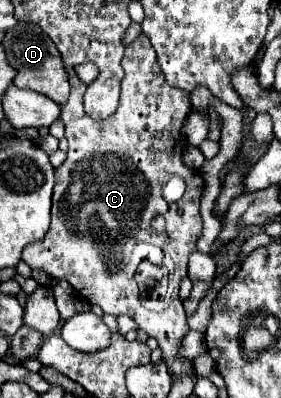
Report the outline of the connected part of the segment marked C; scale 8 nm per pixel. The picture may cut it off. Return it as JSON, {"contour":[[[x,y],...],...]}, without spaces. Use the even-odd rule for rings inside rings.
{"contour":[[[140,33],[128,47],[126,47],[126,53],[124,53],[124,59],[122,59],[122,67],[124,67],[124,79],[122,79],[122,91],[120,91],[120,105],[118,109],[104,121],[94,121],[90,115],[86,115],[84,107],[82,107],[82,97],[84,97],[84,91],[86,91],[86,83],[80,81],[76,75],[70,77],[70,99],[66,105],[62,105],[62,123],[66,127],[66,139],[70,143],[70,149],[68,149],[68,157],[66,161],[56,169],[56,185],[54,185],[54,197],[52,197],[52,223],[50,223],[50,231],[46,233],[46,237],[38,243],[32,243],[32,247],[28,245],[22,253],[22,261],[30,267],[30,269],[42,269],[46,271],[48,275],[52,275],[54,279],[64,279],[68,281],[76,293],[80,293],[90,305],[100,305],[104,313],[110,313],[110,315],[128,315],[136,321],[138,329],[144,331],[148,337],[156,339],[158,341],[158,347],[162,349],[162,361],[166,363],[168,367],[168,373],[172,375],[172,379],[186,379],[190,377],[192,381],[196,381],[196,371],[194,371],[194,361],[192,359],[184,359],[180,357],[180,347],[182,347],[182,339],[186,337],[186,333],[190,331],[188,323],[186,323],[186,313],[184,309],[170,309],[170,307],[162,307],[162,295],[164,295],[164,287],[168,285],[178,285],[182,277],[186,277],[186,271],[188,271],[188,257],[192,253],[196,253],[196,241],[202,233],[202,217],[200,217],[200,199],[202,199],[202,193],[204,193],[204,179],[198,171],[192,171],[188,167],[184,167],[182,163],[182,133],[180,133],[180,127],[184,125],[186,117],[188,117],[188,111],[192,109],[190,105],[190,95],[186,91],[180,91],[176,87],[170,87],[164,77],[162,77],[162,71],[156,63],[156,53],[152,51],[152,45],[148,43],[148,39],[144,37],[144,33]],[[170,175],[180,175],[184,181],[186,181],[186,191],[182,195],[180,201],[176,203],[168,203],[164,197],[162,197],[162,187],[166,183],[166,179],[170,179]],[[154,215],[164,215],[166,217],[166,233],[158,235],[150,229],[150,221]]]}

